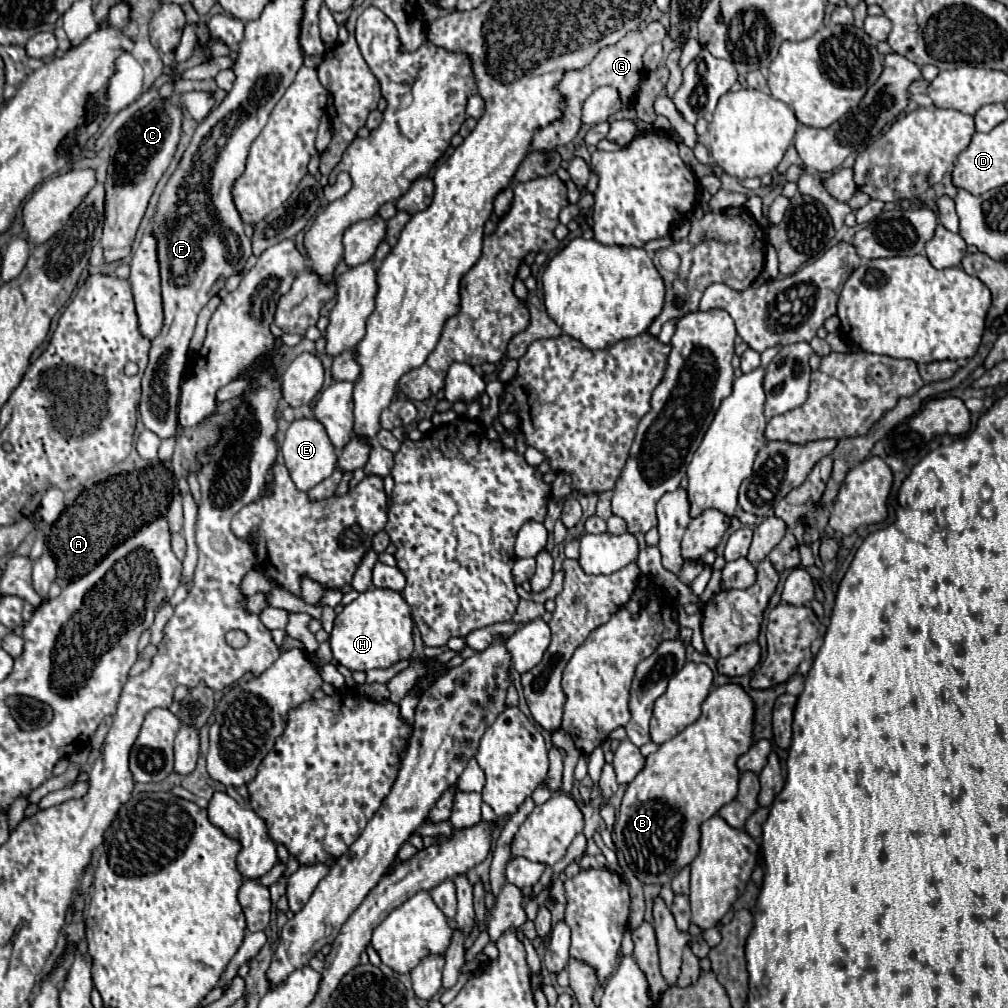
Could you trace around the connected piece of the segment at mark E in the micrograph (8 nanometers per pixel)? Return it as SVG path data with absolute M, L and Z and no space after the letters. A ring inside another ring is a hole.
M298 419L298 421L290 423L284 445L282 445L282 457L284 457L284 465L290 471L294 485L300 491L310 491L314 485L318 485L326 477L330 477L336 467L334 445L330 443L322 423L318 423L316 419Z

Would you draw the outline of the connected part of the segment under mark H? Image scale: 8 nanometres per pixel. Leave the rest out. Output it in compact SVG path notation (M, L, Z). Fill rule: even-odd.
M375 587L360 593L336 615L334 629L330 633L330 647L334 659L350 671L388 669L400 659L408 659L412 655L412 627L414 621L410 605L404 597L398 591Z

